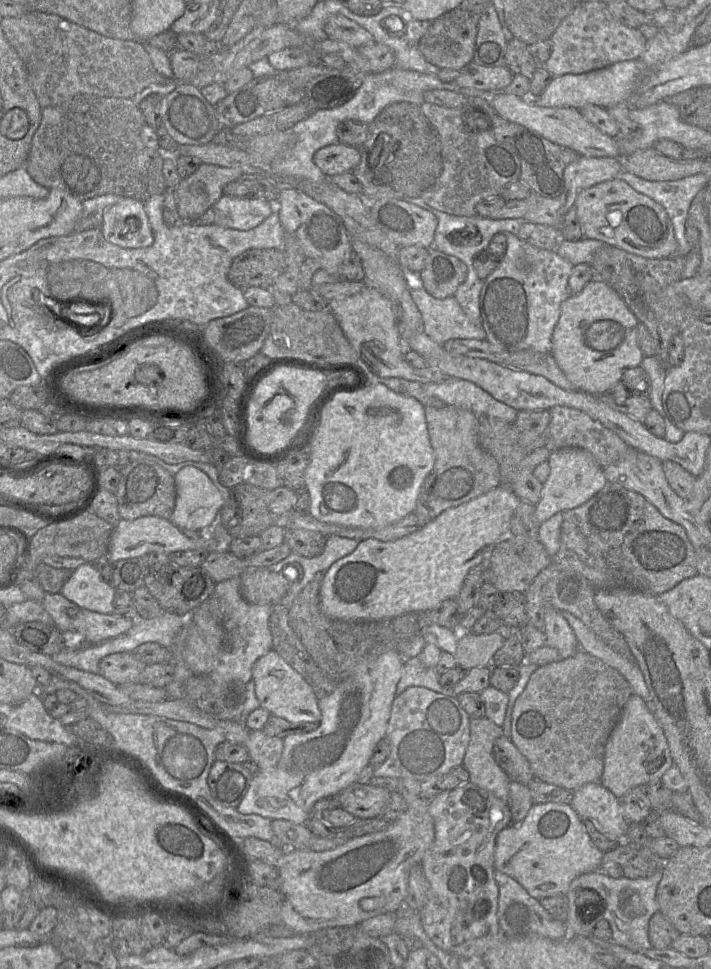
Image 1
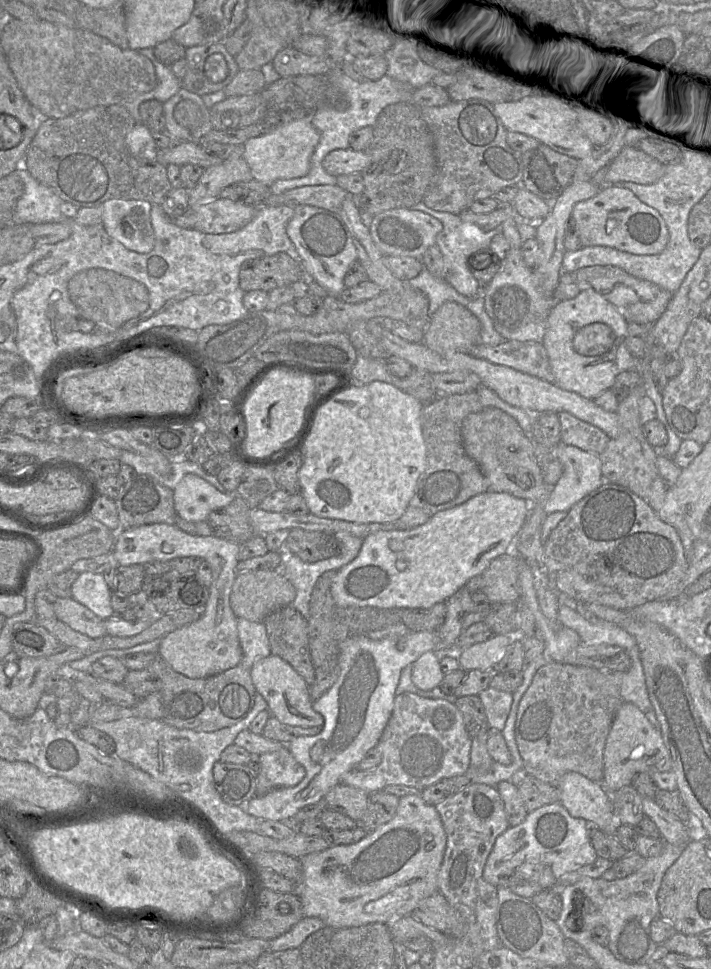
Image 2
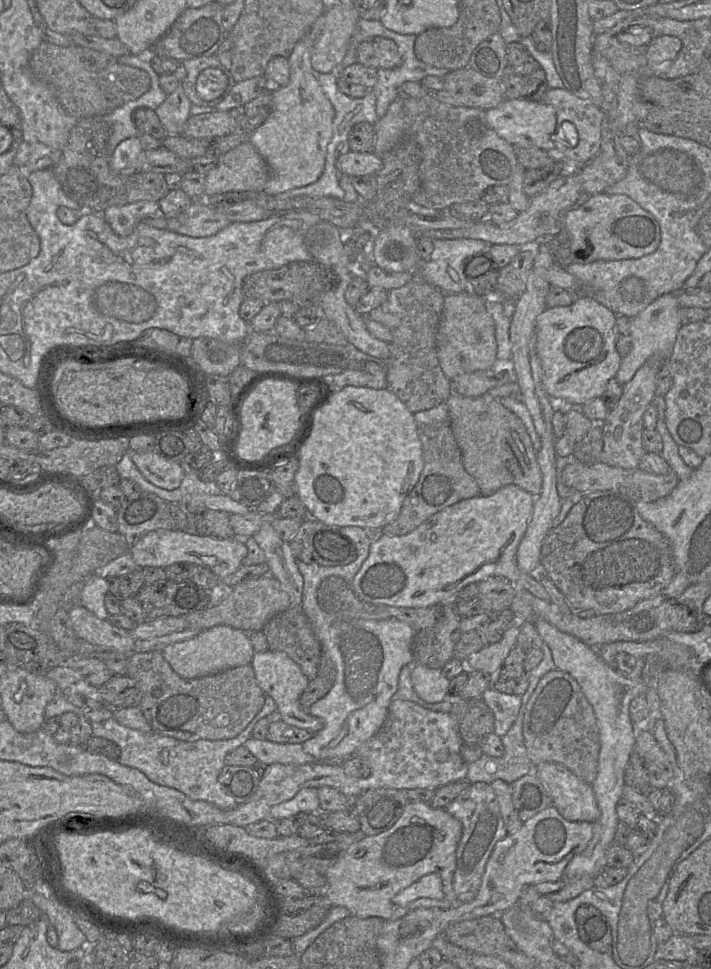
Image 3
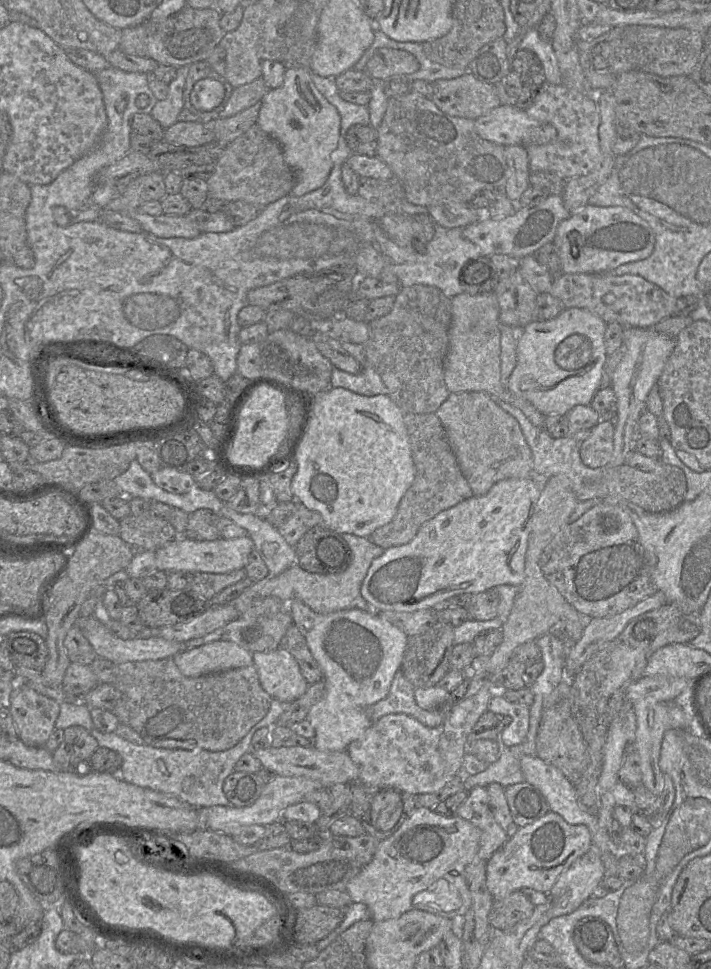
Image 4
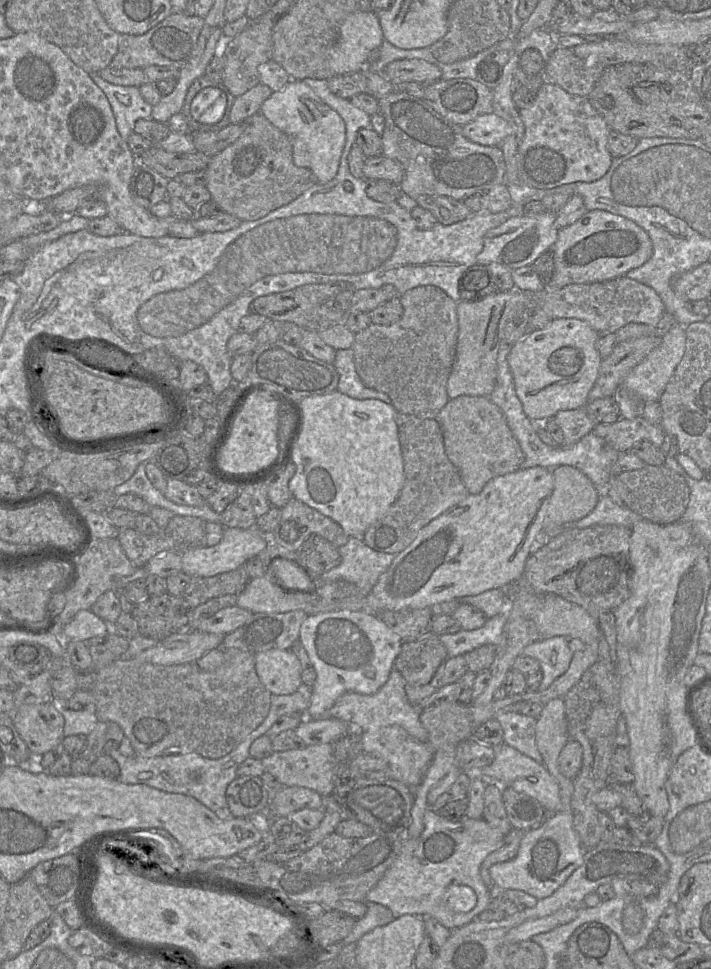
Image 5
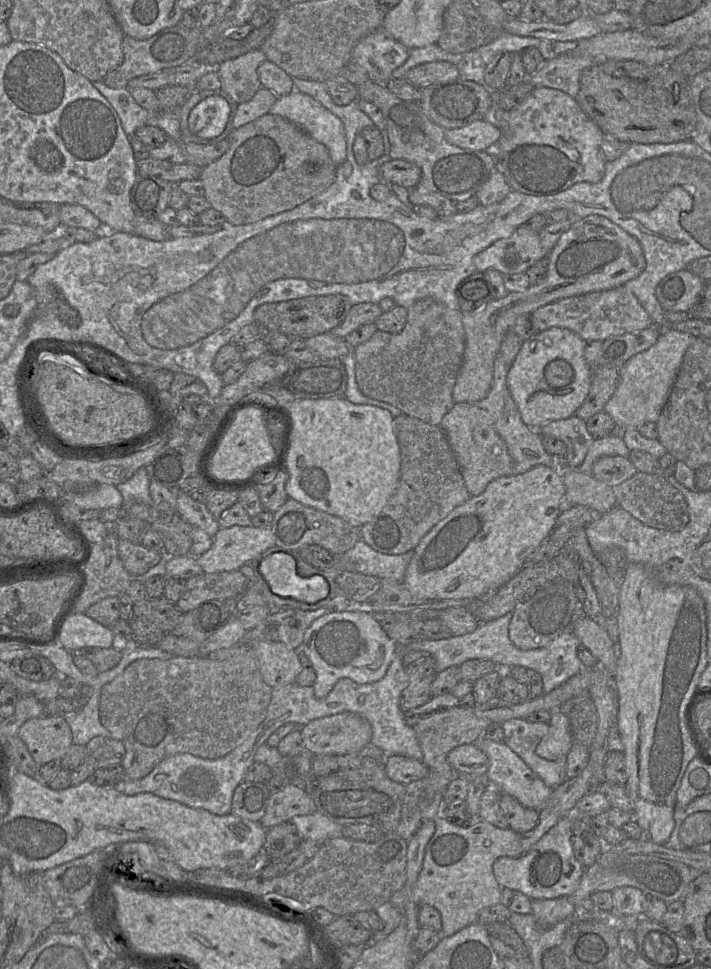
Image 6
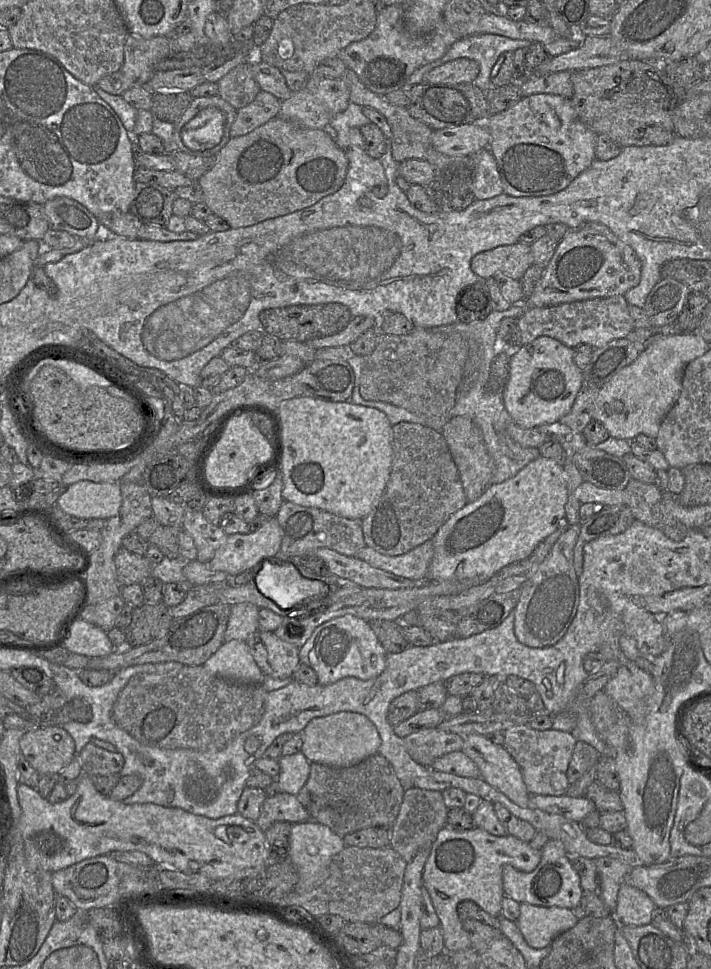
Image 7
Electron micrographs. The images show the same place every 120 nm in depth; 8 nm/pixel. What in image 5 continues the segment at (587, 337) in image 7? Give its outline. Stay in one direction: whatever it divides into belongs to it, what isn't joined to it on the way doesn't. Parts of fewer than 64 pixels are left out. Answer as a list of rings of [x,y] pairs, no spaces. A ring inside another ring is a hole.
[[[627,276],[604,282],[570,284],[555,291],[546,291],[541,296],[541,306],[552,320],[577,318],[588,323],[598,333],[615,333],[631,323],[653,326],[666,312],[662,299],[651,287]]]

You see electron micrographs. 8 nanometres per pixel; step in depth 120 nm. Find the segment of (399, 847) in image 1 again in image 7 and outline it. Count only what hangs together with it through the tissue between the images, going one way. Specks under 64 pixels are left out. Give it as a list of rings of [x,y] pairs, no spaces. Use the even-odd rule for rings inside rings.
[[[443,827],[433,843],[422,873],[422,885],[431,897],[440,920],[446,952],[471,948],[468,933],[462,927],[457,907],[461,902],[472,901],[488,914],[501,916],[504,896],[502,869],[511,865],[522,872],[533,871],[541,860],[541,851],[511,835],[498,837],[474,827],[468,831],[454,831]]]

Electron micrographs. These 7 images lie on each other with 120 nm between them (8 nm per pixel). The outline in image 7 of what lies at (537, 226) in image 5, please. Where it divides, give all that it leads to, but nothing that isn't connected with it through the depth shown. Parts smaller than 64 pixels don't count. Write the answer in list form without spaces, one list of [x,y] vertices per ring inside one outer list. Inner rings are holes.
[[[520,241],[480,252],[471,259],[472,271],[483,279],[493,277],[496,273],[504,273],[520,280],[531,265],[533,265],[531,247]]]

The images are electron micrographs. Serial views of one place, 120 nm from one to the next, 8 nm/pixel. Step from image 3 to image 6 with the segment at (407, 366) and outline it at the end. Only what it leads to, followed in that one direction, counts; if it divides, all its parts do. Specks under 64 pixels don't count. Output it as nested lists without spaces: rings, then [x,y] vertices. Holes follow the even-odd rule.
[[[431,298],[421,299],[407,308],[407,321],[401,332],[377,330],[368,341],[352,349],[356,380],[361,392],[369,398],[396,406],[409,416],[440,426],[443,416],[455,403],[452,393],[463,363],[466,337],[462,315],[461,310]]]

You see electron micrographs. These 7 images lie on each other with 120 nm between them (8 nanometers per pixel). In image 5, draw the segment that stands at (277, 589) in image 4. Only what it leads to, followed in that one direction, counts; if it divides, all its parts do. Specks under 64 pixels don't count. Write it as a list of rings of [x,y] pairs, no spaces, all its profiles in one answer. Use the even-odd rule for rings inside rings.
[[[349,537],[347,543],[339,547],[342,557],[341,563],[331,570],[320,575],[324,581],[346,580],[354,583],[362,594],[367,596],[373,586],[377,583],[379,577],[389,568],[396,554],[380,552],[369,547],[363,540],[363,537]]]

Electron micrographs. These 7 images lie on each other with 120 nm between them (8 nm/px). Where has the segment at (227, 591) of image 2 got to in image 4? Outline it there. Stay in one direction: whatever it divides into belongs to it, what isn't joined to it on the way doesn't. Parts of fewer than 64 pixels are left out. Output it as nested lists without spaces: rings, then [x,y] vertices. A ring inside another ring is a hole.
[[[249,535],[237,538],[218,538],[216,540],[192,540],[178,536],[175,540],[155,550],[155,559],[158,570],[166,573],[172,571],[189,571],[192,573],[229,573],[245,568],[254,542]],[[217,640],[176,654],[173,660],[186,677],[200,677],[253,664],[253,653],[238,644]]]

